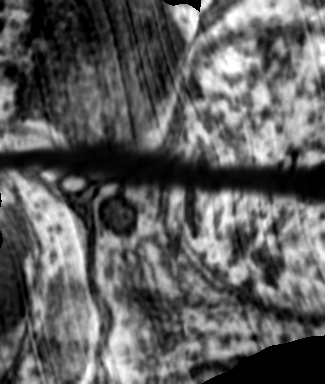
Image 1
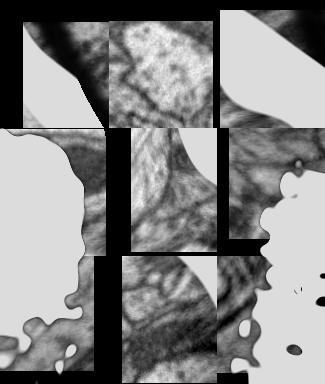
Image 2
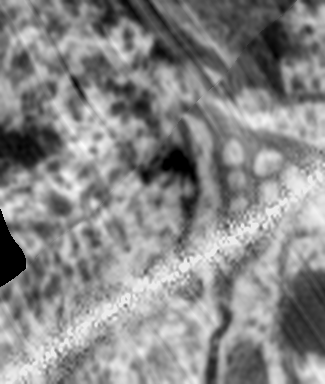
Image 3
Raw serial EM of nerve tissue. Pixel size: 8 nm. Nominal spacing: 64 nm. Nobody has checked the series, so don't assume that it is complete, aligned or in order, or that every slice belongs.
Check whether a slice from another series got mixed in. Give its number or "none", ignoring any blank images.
2

